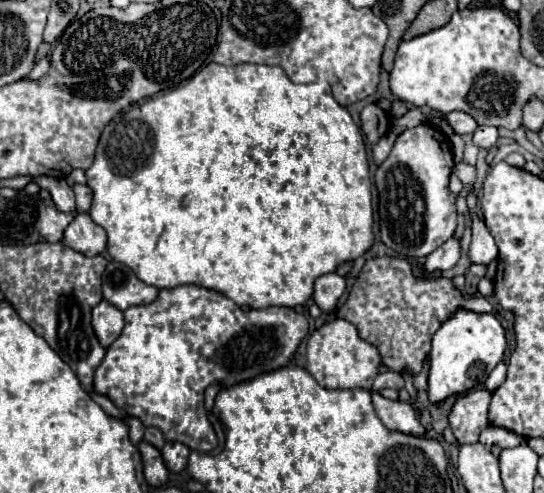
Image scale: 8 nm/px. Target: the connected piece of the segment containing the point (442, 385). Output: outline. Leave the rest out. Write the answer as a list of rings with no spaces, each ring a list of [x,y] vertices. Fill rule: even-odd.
[[[457,309],[433,335],[433,345],[429,353],[429,401],[443,401],[449,395],[465,393],[467,389],[481,387],[493,367],[503,359],[507,341],[505,329],[493,313],[475,313],[467,309]]]

